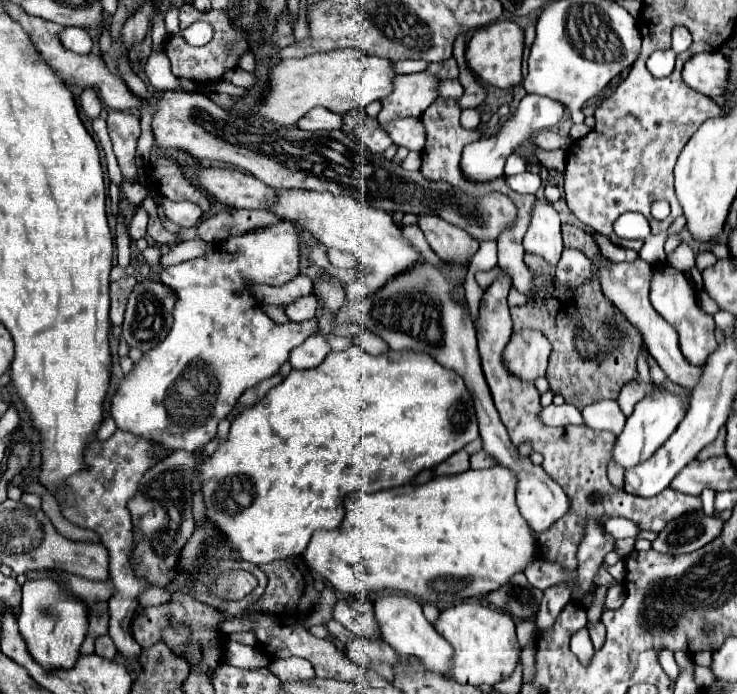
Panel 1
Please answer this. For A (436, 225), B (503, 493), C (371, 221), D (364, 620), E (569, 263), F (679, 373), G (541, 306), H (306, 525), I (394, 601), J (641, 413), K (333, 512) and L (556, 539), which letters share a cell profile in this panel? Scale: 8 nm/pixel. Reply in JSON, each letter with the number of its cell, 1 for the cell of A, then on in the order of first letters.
{"A":1,"B":2,"C":3,"D":4,"E":5,"F":6,"G":7,"H":8,"I":9,"J":10,"K":8,"L":11}

